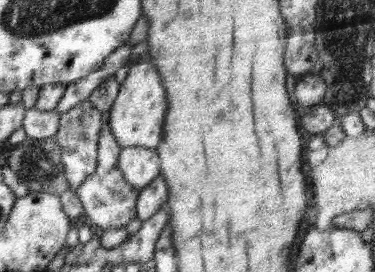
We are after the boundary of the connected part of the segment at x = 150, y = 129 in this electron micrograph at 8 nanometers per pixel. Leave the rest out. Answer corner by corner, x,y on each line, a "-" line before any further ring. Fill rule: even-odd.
147,52
141,61
133,64
125,80
120,83
120,89
111,109
107,112
109,127
113,129
115,140
124,147
141,146
156,150
161,145
164,136
165,120
169,104
166,99
166,89
163,88
162,76
158,67
147,59

